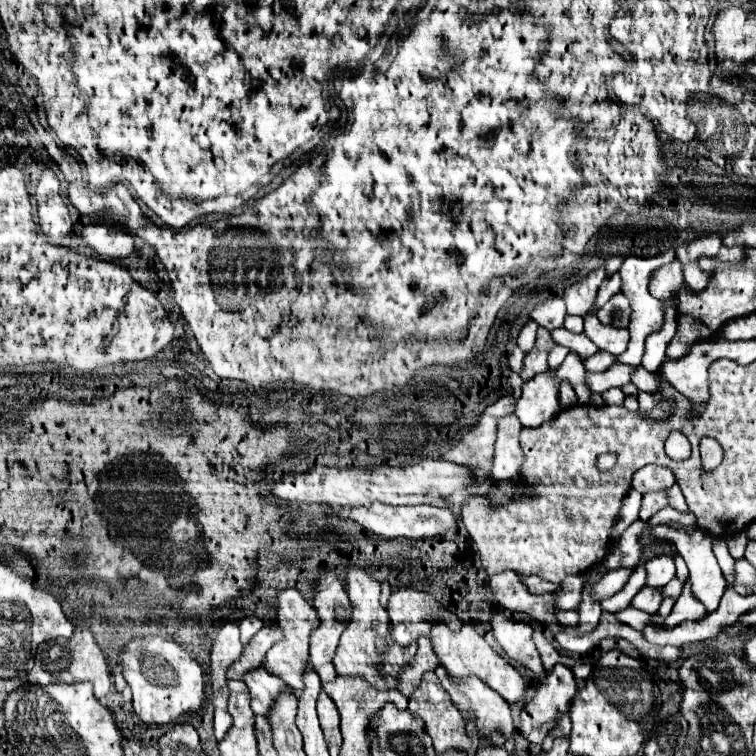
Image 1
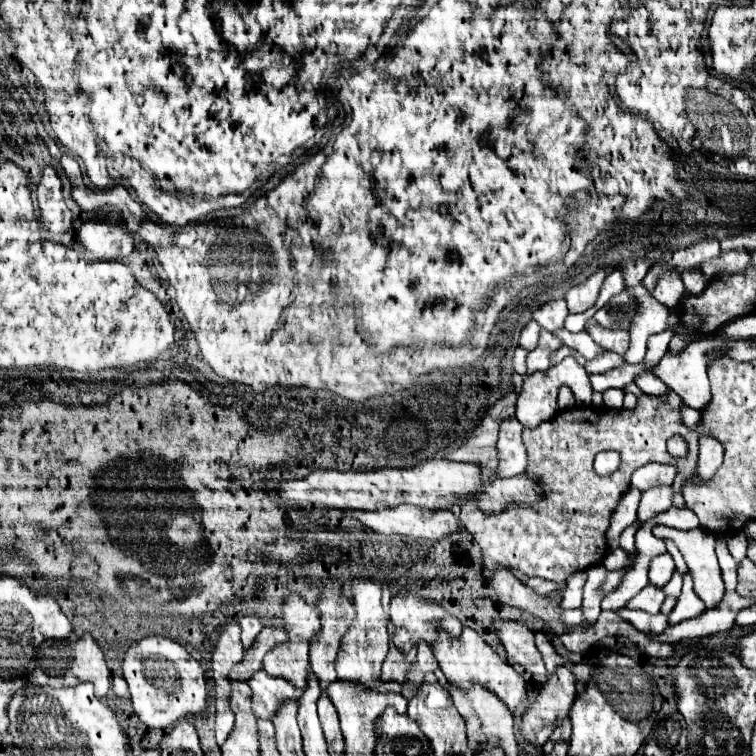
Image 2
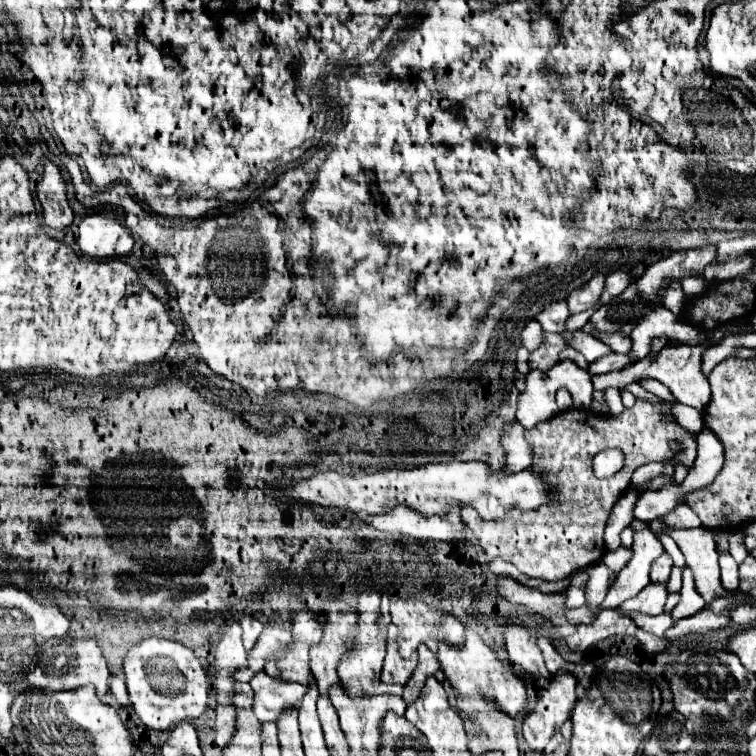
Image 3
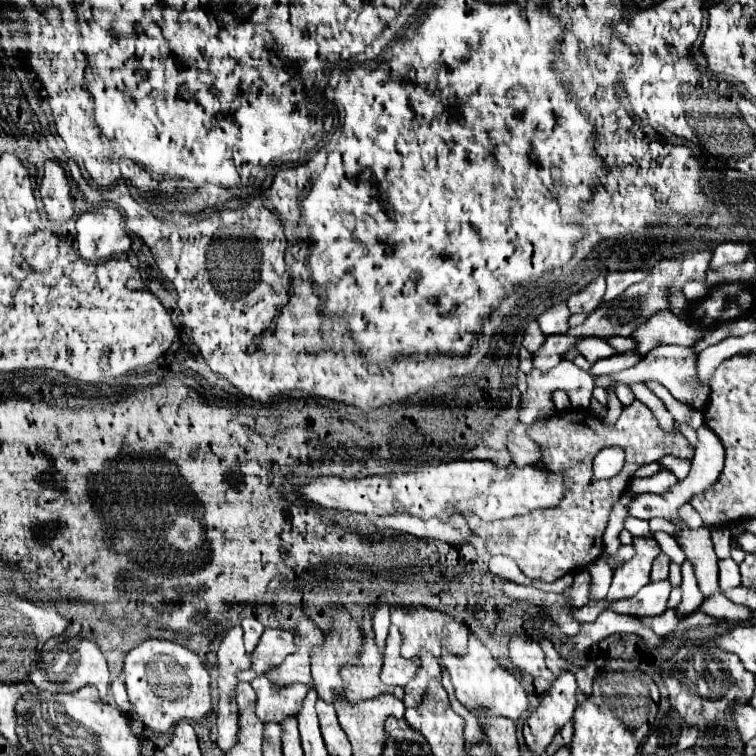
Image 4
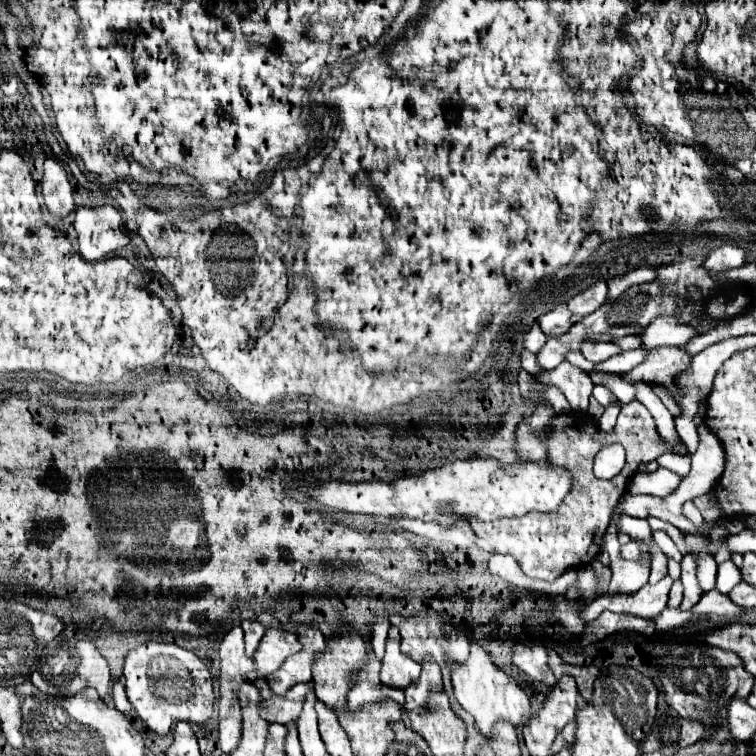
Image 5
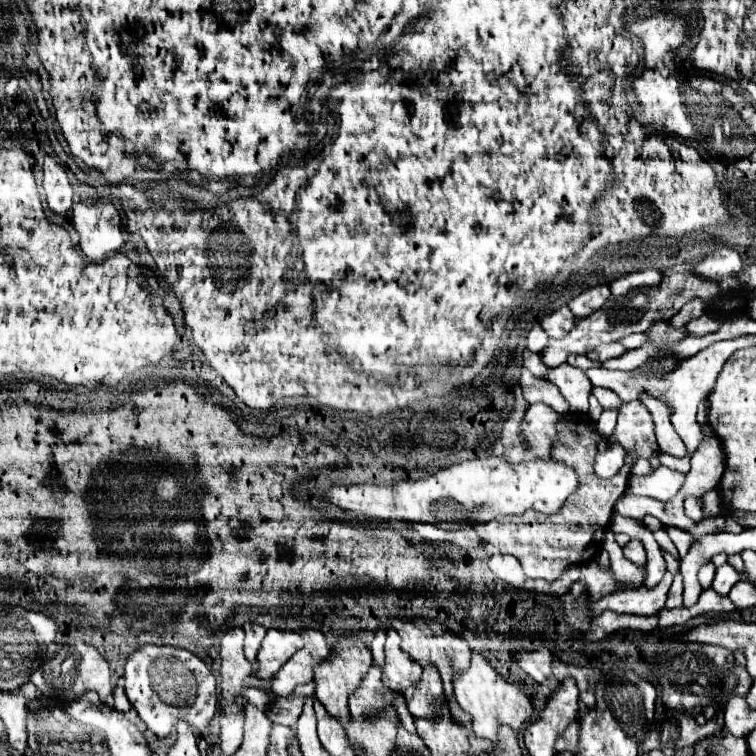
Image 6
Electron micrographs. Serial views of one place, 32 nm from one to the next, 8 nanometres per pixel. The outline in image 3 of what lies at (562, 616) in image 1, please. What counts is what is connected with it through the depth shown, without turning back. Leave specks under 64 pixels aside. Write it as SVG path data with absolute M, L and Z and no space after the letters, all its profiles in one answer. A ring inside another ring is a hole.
M582 606L582 608L565 609L565 616L570 618L570 622L574 622L576 625L588 624L594 620L594 614L590 614L590 608L588 606Z

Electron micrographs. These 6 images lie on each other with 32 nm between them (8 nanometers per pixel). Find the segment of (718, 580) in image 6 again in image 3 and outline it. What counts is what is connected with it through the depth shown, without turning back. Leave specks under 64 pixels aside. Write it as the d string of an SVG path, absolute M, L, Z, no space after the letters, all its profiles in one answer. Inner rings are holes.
M724 554L720 556L720 570L722 570L722 584L724 584L724 590L734 590L738 588L738 564L736 560L730 556L730 554Z

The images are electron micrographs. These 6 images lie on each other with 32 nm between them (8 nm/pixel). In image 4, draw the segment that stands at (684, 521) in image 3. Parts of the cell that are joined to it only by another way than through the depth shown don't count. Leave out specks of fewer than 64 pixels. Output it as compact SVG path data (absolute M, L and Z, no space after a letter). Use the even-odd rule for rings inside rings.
M690 502L682 506L682 520L686 520L686 522L688 522L693 529L703 526L703 521L699 513L692 508L692 504L690 504Z

